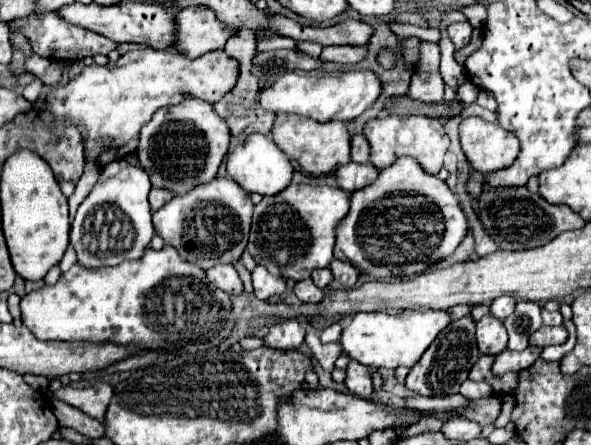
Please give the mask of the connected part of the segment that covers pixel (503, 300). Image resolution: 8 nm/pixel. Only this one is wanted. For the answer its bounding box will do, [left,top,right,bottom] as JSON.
[489,296,515,320]

